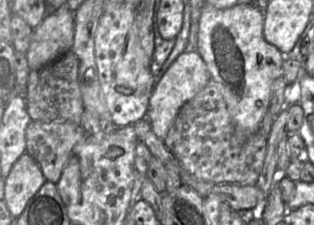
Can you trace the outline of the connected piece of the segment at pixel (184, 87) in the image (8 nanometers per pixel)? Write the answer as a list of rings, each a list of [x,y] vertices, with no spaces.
[[[197,51],[181,53],[155,84],[149,98],[146,118],[158,139],[164,140],[180,108],[211,79],[205,62]]]

